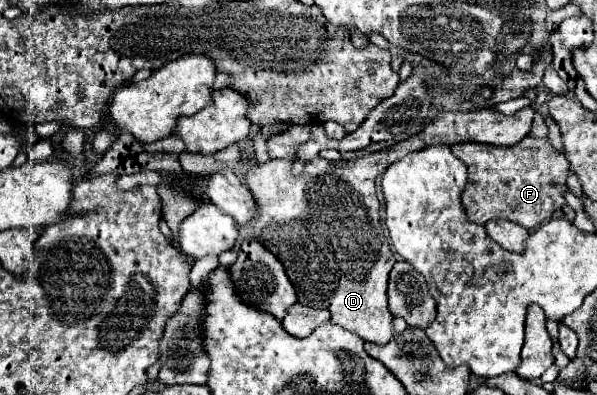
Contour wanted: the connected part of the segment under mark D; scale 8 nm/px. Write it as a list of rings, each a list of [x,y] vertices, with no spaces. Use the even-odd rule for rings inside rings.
[[[531,107],[515,115],[501,115],[493,109],[439,113],[419,135],[391,149],[351,161],[329,161],[319,155],[311,159],[299,175],[291,169],[297,155],[271,159],[247,171],[247,187],[257,201],[257,217],[251,229],[283,263],[299,303],[325,307],[335,325],[357,333],[369,343],[385,345],[393,337],[393,315],[387,307],[387,279],[395,265],[395,255],[379,221],[381,205],[375,193],[375,177],[399,157],[437,143],[455,145],[475,141],[511,147],[529,135],[533,113]]]

